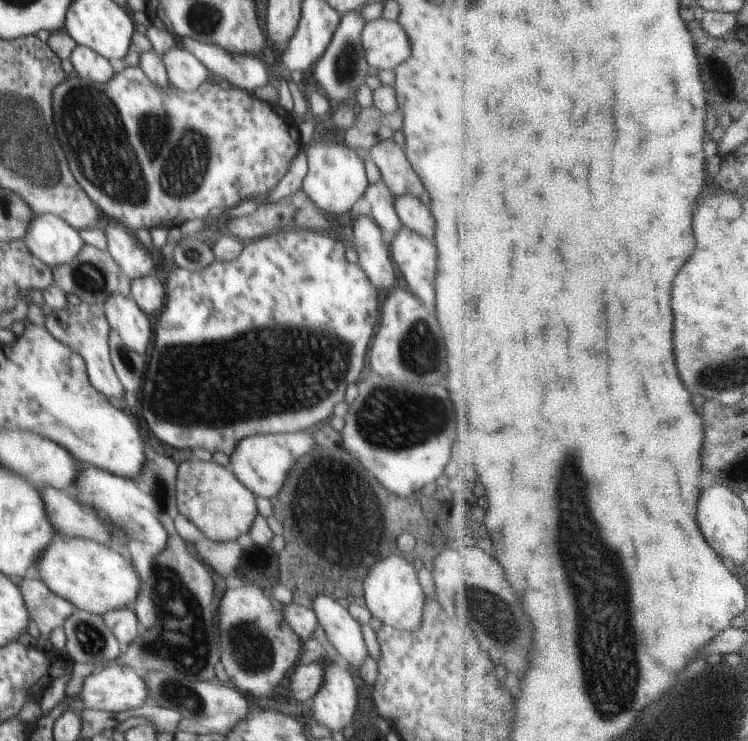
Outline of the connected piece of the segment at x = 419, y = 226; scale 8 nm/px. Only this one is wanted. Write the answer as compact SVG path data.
M402 194L396 196L394 200L394 208L400 222L406 228L413 230L420 236L434 236L436 224L434 224L434 216L430 214L425 198L419 198L412 194Z

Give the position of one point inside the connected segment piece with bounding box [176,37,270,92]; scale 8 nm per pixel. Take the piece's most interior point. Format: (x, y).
(246, 72)

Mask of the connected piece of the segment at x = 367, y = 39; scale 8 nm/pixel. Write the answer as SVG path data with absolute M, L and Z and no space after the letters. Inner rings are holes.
M379 17L365 23L362 48L369 66L376 70L395 70L411 57L411 44L398 21Z

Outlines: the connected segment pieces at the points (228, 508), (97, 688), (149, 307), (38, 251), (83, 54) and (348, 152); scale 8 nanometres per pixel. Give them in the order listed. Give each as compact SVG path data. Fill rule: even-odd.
M214 459L206 460L186 460L177 468L177 509L184 515L198 530L202 537L224 542L224 540L236 540L238 536L248 532L254 522L258 511L256 509L256 500L254 494L240 482L231 470L222 468L220 464L214 462Z
M112 665L94 670L75 697L83 709L124 712L144 705L148 686L130 666Z
M156 271L132 279L129 293L143 308L144 314L158 314L164 308L164 283L158 278Z
M54 215L33 217L23 239L30 254L51 269L76 258L84 245L79 231Z
M77 45L70 52L70 61L75 74L85 81L106 84L115 75L109 60L84 45Z
M314 138L306 144L304 152L307 156L308 171L303 178L301 189L306 196L316 204L316 208L326 212L332 219L342 214L354 213L357 210L356 202L365 195L369 185L364 161L356 150L348 148L340 141Z

